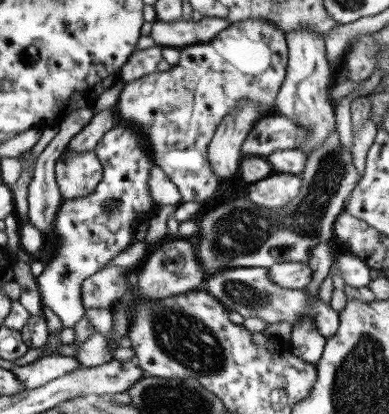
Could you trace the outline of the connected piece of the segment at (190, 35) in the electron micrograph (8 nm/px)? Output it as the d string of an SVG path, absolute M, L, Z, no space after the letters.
M203 17L199 21L191 22L189 20L181 19L179 21L174 21L171 23L162 22L156 20L152 22L151 34L149 34L155 42L155 46L161 47L174 47L180 48L183 44L186 46L192 44L207 43L216 37L221 31L229 28L230 21L225 18L218 17Z

